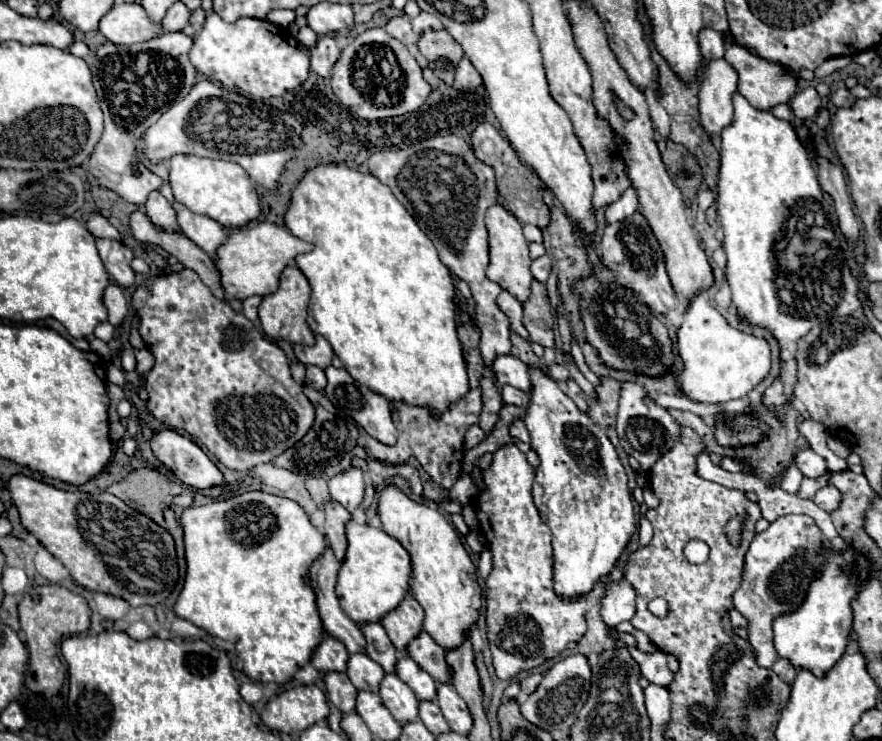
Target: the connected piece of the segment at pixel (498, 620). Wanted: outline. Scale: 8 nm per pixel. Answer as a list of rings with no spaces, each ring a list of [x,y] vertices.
[[[507,445],[507,447],[501,447],[495,455],[493,455],[493,463],[487,471],[481,473],[483,477],[483,483],[485,483],[485,491],[477,497],[475,505],[477,505],[477,521],[485,527],[485,539],[487,543],[491,545],[491,555],[493,555],[493,569],[487,577],[487,637],[489,637],[489,645],[491,645],[491,653],[493,653],[493,667],[497,671],[497,677],[499,679],[513,679],[517,677],[519,673],[523,671],[531,671],[539,665],[543,665],[547,659],[553,659],[557,657],[559,653],[563,653],[567,649],[569,643],[577,643],[583,635],[585,635],[585,629],[587,629],[587,623],[585,623],[585,601],[587,601],[587,595],[577,595],[577,597],[563,597],[563,595],[557,595],[553,591],[553,553],[551,553],[551,531],[549,527],[541,521],[535,505],[533,505],[533,497],[531,497],[531,487],[533,487],[533,481],[535,481],[535,469],[527,463],[527,457],[525,453],[521,453],[515,445]]]

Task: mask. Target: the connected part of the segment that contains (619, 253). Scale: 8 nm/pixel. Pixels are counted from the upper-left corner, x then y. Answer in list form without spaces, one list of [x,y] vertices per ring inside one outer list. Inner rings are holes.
[[[635,213],[619,223],[607,225],[603,233],[603,241],[599,243],[599,249],[601,249],[603,265],[615,271],[613,275],[619,275],[619,283],[625,289],[631,289],[633,293],[637,293],[637,299],[643,305],[647,305],[653,313],[667,315],[669,311],[679,307],[681,299],[677,297],[677,293],[673,293],[673,285],[665,271],[663,251],[653,231],[649,231],[649,225],[641,213]]]

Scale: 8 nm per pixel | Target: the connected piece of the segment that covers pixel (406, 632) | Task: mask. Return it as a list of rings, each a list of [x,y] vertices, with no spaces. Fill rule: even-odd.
[[[405,595],[401,605],[397,605],[393,613],[387,613],[381,619],[381,625],[387,631],[389,639],[403,653],[407,643],[419,635],[421,623],[423,623],[423,609],[411,595]]]

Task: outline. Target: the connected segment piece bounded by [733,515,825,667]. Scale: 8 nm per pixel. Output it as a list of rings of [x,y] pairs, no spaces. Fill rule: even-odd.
[[[783,515],[769,525],[763,533],[757,533],[745,553],[745,569],[741,575],[741,585],[733,593],[735,609],[747,619],[749,643],[755,651],[757,665],[771,667],[777,661],[773,647],[771,625],[777,617],[793,613],[805,601],[805,593],[817,577],[825,553],[821,553],[823,533],[815,521],[807,515]],[[805,549],[805,551],[803,551]]]

